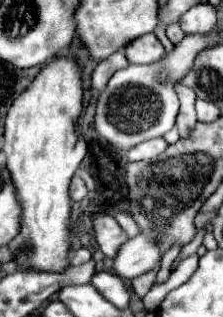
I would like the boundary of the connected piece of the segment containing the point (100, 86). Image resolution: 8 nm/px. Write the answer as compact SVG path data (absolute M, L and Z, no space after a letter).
M113 53L111 57L99 61L99 65L97 65L95 71L93 71L93 89L103 91L105 85L107 85L107 81L111 79L111 75L113 75L119 67L127 67L127 65L129 65L129 61L127 61L127 57L125 57L123 53Z

